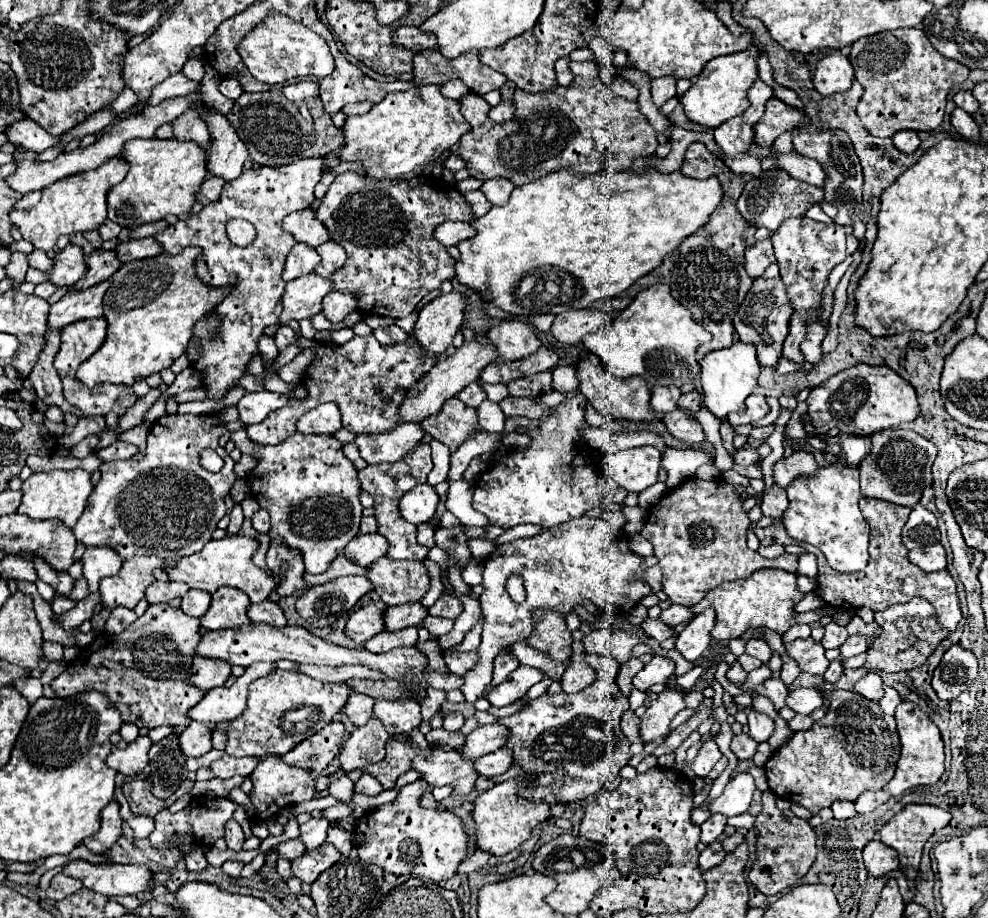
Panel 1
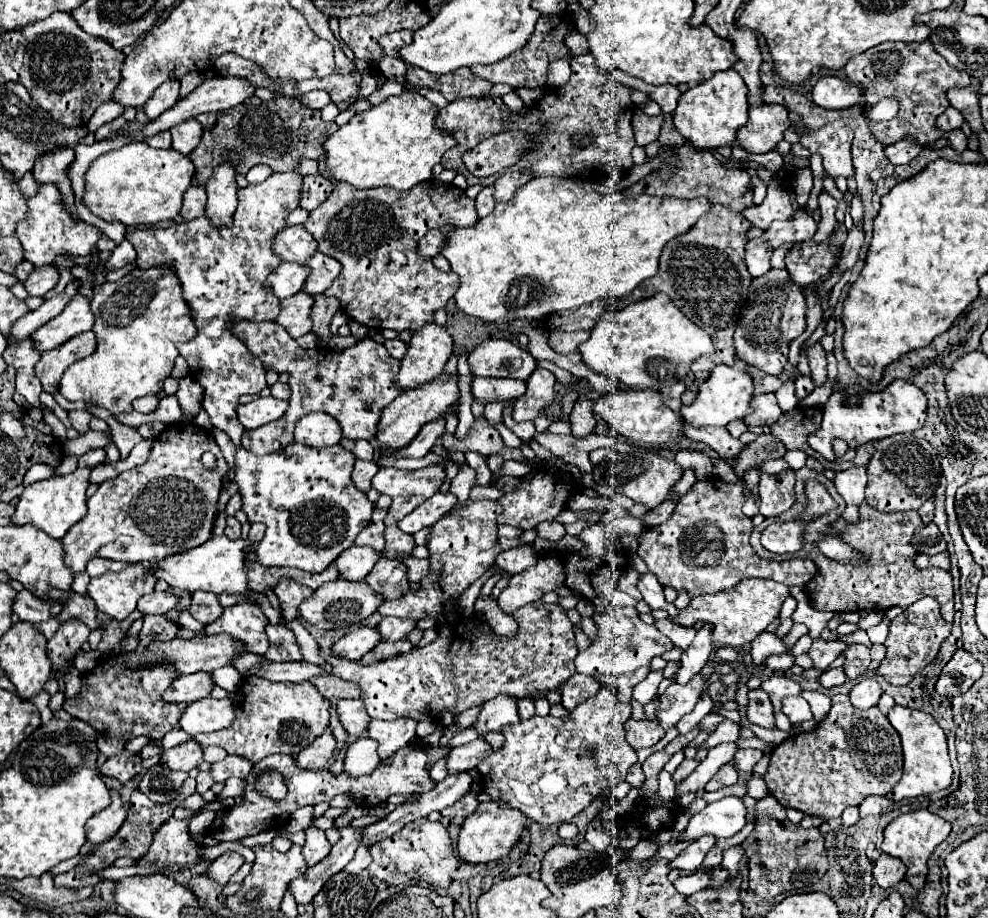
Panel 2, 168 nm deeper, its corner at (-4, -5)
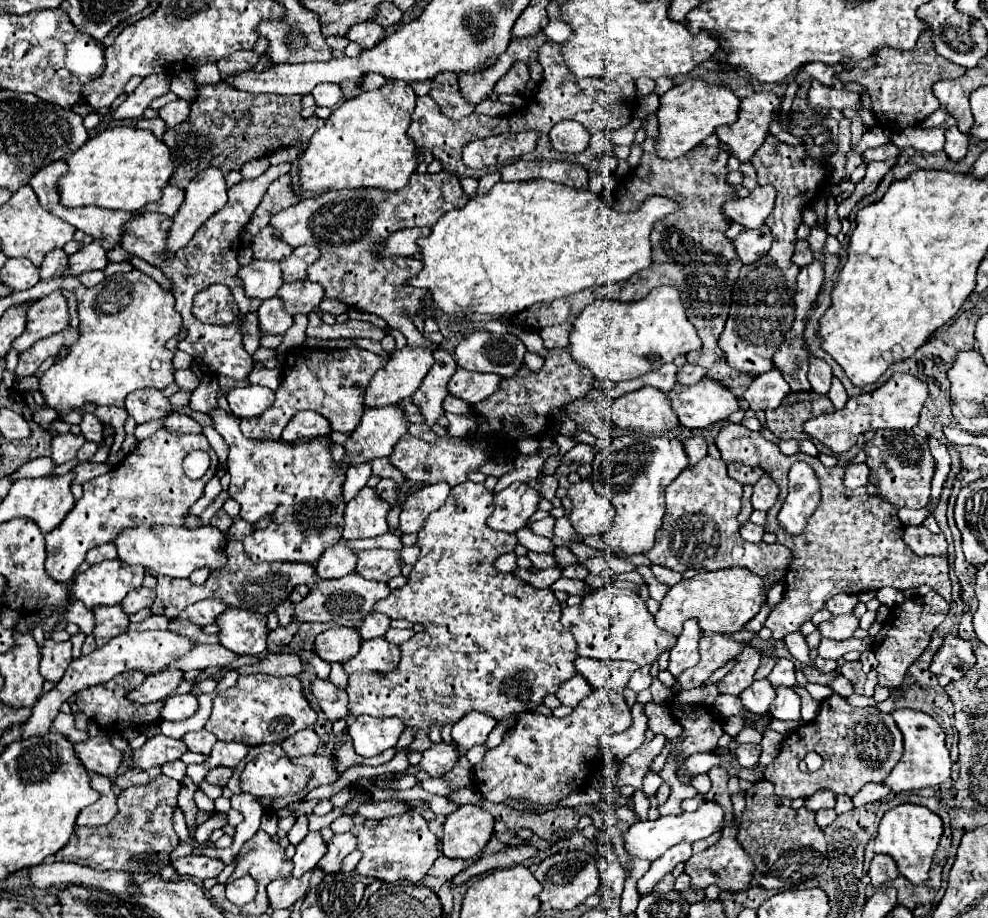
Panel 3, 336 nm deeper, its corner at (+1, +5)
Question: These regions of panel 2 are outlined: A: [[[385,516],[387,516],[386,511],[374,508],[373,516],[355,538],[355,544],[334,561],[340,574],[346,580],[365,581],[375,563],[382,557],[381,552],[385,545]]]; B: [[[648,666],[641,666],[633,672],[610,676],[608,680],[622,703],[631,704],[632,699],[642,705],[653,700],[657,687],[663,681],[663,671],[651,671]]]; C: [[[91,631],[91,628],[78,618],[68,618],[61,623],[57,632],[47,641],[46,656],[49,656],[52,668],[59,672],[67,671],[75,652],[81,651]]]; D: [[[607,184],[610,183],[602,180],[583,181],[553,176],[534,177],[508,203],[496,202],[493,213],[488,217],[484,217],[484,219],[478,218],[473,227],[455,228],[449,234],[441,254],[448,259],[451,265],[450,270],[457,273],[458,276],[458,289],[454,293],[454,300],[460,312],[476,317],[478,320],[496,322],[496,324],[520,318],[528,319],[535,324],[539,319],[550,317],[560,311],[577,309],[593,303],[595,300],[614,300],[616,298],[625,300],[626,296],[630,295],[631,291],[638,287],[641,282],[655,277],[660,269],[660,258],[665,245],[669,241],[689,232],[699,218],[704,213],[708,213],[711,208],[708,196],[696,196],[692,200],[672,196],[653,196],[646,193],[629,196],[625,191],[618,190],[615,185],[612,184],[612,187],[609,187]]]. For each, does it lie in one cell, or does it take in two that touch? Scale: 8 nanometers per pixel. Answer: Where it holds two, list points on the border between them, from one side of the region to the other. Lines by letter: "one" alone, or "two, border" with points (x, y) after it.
A: two, border (354, 544), (372, 547), (380, 553)
B: two, border (648, 669), (647, 674), (632, 689), (633, 698)
C: one
D: one

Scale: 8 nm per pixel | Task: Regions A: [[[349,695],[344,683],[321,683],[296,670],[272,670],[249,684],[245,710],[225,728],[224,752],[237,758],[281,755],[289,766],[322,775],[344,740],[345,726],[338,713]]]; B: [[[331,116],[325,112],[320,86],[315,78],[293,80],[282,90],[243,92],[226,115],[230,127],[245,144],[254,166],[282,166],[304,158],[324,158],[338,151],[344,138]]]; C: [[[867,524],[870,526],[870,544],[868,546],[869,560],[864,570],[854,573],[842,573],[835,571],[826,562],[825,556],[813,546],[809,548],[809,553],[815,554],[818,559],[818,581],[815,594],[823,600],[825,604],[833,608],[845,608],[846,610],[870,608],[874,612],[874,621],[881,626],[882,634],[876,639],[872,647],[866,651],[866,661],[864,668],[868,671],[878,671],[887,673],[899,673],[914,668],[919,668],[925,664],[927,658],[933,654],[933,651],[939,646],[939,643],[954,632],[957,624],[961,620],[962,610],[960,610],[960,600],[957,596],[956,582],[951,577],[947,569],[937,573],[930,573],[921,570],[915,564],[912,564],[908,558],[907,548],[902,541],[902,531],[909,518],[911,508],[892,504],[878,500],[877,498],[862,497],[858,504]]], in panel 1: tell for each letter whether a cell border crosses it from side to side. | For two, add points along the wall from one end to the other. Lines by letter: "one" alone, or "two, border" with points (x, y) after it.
A: two, border (337, 716), (309, 737), (281, 755)
B: two, border (282, 90), (293, 101), (299, 101), (311, 96), (319, 97)
C: two, border (874, 612), (920, 596), (931, 604), (938, 621), (950, 631)

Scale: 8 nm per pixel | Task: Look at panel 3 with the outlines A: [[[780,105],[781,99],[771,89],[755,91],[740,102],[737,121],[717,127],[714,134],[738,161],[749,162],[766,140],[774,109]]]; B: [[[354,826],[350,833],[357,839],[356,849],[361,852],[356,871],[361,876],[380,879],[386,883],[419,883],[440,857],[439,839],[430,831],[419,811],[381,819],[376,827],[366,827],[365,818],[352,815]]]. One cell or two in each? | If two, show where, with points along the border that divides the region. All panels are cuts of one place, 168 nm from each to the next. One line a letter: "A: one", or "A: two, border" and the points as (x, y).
A: one
B: one

